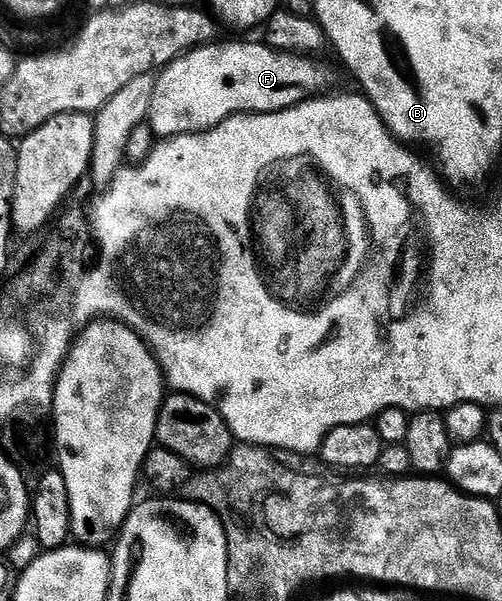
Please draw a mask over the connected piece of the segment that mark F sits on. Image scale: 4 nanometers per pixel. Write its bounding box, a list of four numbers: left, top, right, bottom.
[149,41,331,139]

